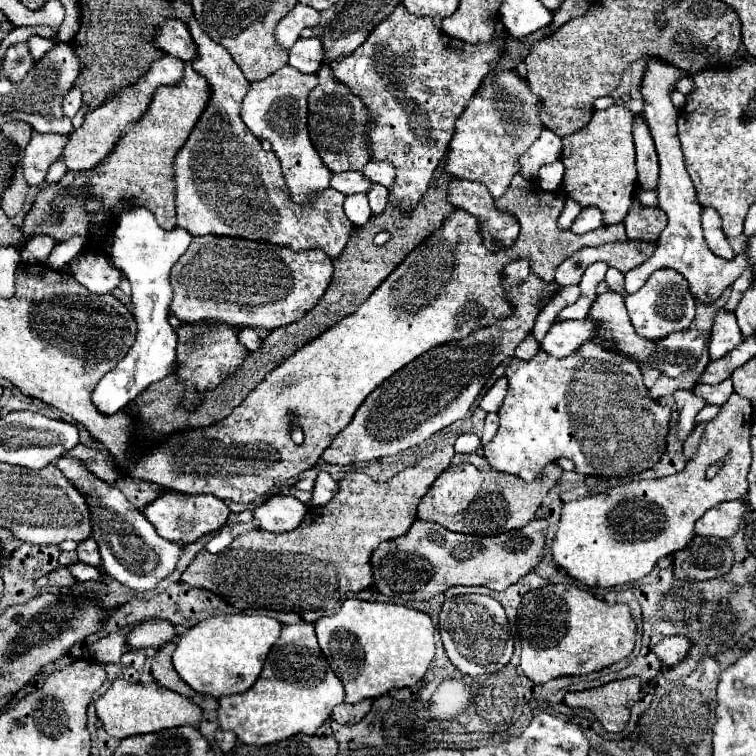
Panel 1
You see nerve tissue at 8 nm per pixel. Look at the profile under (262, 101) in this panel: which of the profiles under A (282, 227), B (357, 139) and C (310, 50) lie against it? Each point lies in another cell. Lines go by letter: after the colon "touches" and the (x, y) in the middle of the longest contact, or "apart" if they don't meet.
A: touches (284, 178)
B: touches (308, 130)
C: touches (301, 71)

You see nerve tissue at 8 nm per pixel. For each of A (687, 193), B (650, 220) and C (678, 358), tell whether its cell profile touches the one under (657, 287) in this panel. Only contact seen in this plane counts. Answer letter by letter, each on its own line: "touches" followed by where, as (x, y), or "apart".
A: touches (676, 271)
B: apart
C: touches (639, 333)

